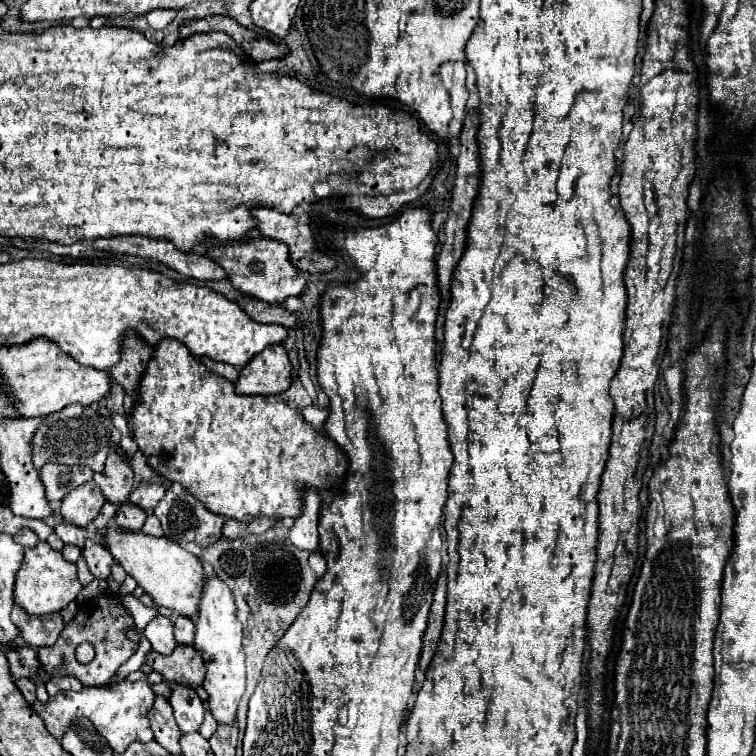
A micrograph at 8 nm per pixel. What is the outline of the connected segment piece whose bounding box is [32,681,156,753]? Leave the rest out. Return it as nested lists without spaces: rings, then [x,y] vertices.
[[[118,681],[112,685],[104,685],[104,687],[84,687],[82,691],[64,691],[58,693],[56,697],[48,699],[48,703],[40,703],[36,701],[32,707],[34,711],[44,719],[46,729],[60,739],[64,735],[64,731],[72,725],[74,719],[78,717],[88,717],[96,731],[108,741],[108,745],[116,751],[122,753],[130,743],[140,741],[140,743],[148,743],[154,739],[154,733],[150,729],[150,721],[148,721],[148,711],[152,709],[156,695],[150,689],[150,685],[146,681]]]

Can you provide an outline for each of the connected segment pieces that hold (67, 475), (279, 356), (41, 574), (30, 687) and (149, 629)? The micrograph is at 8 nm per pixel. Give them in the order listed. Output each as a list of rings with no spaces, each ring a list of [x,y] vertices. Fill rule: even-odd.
[[[48,463],[40,469],[40,477],[46,487],[46,497],[50,503],[56,503],[64,499],[72,489],[78,485],[90,481],[94,471],[90,467],[70,467],[70,465],[58,465],[58,463]]]
[[[272,345],[256,355],[236,383],[240,395],[280,395],[292,383],[292,365],[282,345]]]
[[[40,541],[32,549],[24,547],[24,561],[14,583],[14,603],[20,605],[28,615],[42,617],[64,609],[70,601],[76,599],[80,589],[82,585],[76,577],[76,565],[64,561],[64,557],[46,541]]]
[[[18,679],[16,685],[18,685],[20,693],[26,697],[28,703],[34,703],[36,701],[36,685],[34,685],[32,679]]]
[[[158,615],[156,619],[152,619],[146,625],[144,635],[152,645],[152,651],[156,651],[160,655],[170,655],[176,647],[176,639],[172,635],[172,621],[162,615]]]

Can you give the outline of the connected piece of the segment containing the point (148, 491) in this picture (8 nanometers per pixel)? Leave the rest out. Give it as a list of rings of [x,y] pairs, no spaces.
[[[142,483],[142,485],[138,485],[132,493],[130,493],[130,497],[128,497],[128,501],[132,503],[132,505],[136,505],[136,507],[140,507],[140,509],[154,509],[156,505],[158,505],[158,501],[164,497],[164,487],[160,487],[160,485],[152,485],[152,483]]]

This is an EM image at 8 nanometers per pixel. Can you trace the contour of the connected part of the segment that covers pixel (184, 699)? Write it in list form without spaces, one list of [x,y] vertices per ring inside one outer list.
[[[174,685],[170,705],[174,709],[174,719],[182,733],[192,733],[200,729],[204,721],[204,705],[194,689]]]

